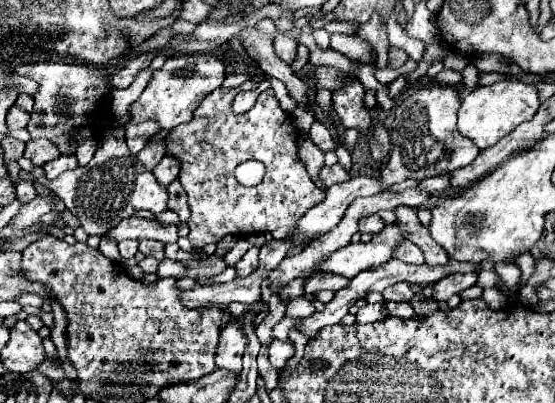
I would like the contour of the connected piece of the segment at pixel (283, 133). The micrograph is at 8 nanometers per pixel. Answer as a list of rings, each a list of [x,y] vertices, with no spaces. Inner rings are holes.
[[[247,80],[243,86],[237,88],[217,88],[213,94],[209,94],[199,110],[193,114],[193,122],[185,126],[177,126],[169,132],[165,138],[165,154],[173,156],[181,162],[179,180],[189,196],[189,208],[191,218],[187,222],[189,226],[189,240],[197,248],[205,248],[211,242],[219,242],[227,234],[231,236],[245,236],[251,232],[271,232],[275,238],[285,238],[293,234],[297,220],[315,204],[319,204],[325,198],[325,190],[317,188],[313,180],[309,178],[305,164],[299,160],[297,154],[297,130],[289,118],[289,114],[281,108],[271,88],[259,94],[257,104],[247,110],[245,114],[233,112],[233,100],[243,90],[255,90],[257,82]],[[245,160],[259,160],[265,164],[265,178],[259,186],[241,186],[233,174],[237,164]]]

